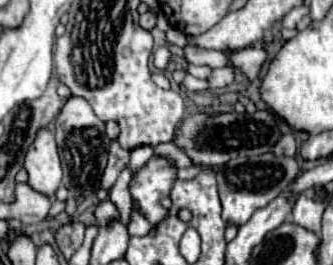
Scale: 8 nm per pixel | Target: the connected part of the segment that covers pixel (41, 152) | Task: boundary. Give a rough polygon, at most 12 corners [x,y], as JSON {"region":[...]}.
{"region":[[42,129],[26,153],[28,185],[54,199],[62,165],[54,133]]}

